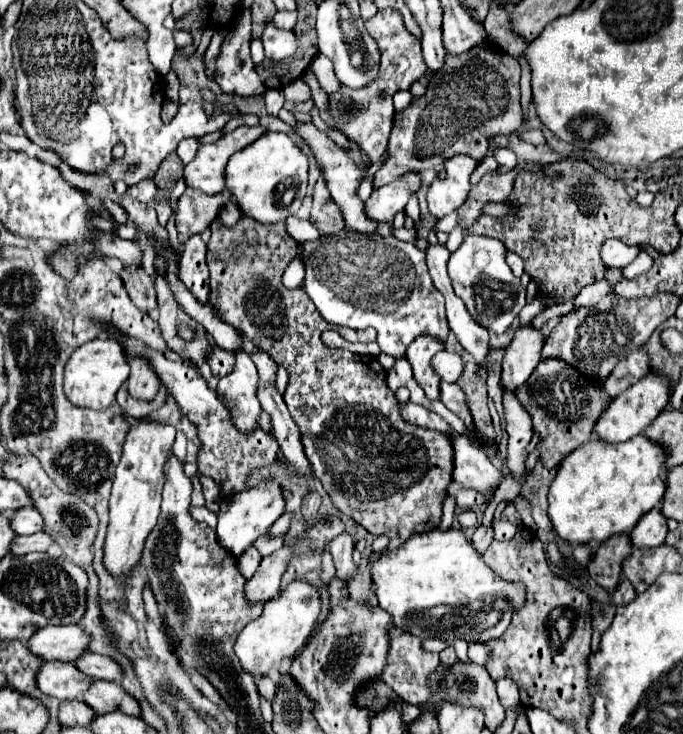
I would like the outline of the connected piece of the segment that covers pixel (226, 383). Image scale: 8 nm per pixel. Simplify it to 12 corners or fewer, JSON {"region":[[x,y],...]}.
{"region":[[247,352],[235,356],[231,374],[219,380],[235,428],[257,428],[259,374]]}

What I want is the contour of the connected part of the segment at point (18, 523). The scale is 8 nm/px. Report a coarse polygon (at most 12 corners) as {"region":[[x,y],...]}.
{"region":[[31,506],[17,510],[9,522],[15,534],[43,530],[41,514]]}

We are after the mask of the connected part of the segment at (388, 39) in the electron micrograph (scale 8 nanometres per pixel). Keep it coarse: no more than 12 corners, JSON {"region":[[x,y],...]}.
{"region":[[399,10],[365,22],[381,52],[371,86],[329,94],[335,130],[379,160],[393,94],[427,66]]}

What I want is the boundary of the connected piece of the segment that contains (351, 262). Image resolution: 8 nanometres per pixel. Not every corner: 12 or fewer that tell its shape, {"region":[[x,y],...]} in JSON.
{"region":[[355,230],[301,244],[335,326],[401,358],[449,336],[425,252]]}

